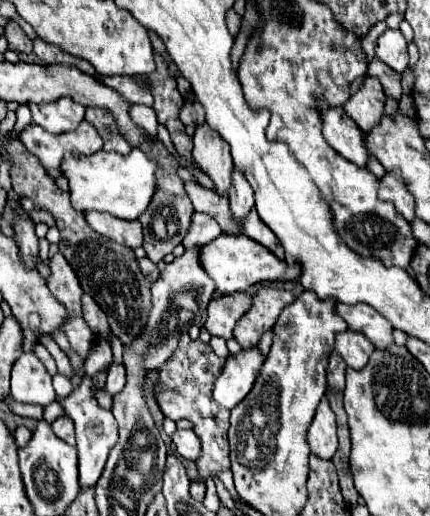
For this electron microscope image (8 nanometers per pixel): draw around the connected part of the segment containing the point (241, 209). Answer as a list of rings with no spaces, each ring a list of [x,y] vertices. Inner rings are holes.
[[[233,167],[231,193],[229,193],[227,197],[229,197],[229,203],[231,203],[233,215],[235,215],[235,219],[237,219],[239,225],[241,225],[239,233],[243,233],[243,221],[245,221],[247,213],[251,211],[251,207],[255,205],[255,201],[253,201],[251,185],[247,185],[247,179],[245,179],[243,173],[239,173],[239,169],[235,169],[235,167]]]

